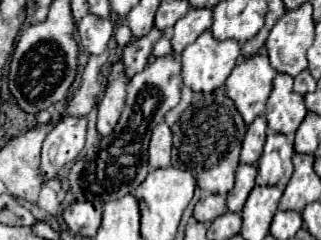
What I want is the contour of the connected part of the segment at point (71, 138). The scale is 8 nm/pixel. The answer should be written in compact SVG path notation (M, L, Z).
M66 115L60 123L46 135L42 145L40 171L44 179L58 175L68 161L74 161L84 147L86 137L86 117Z

